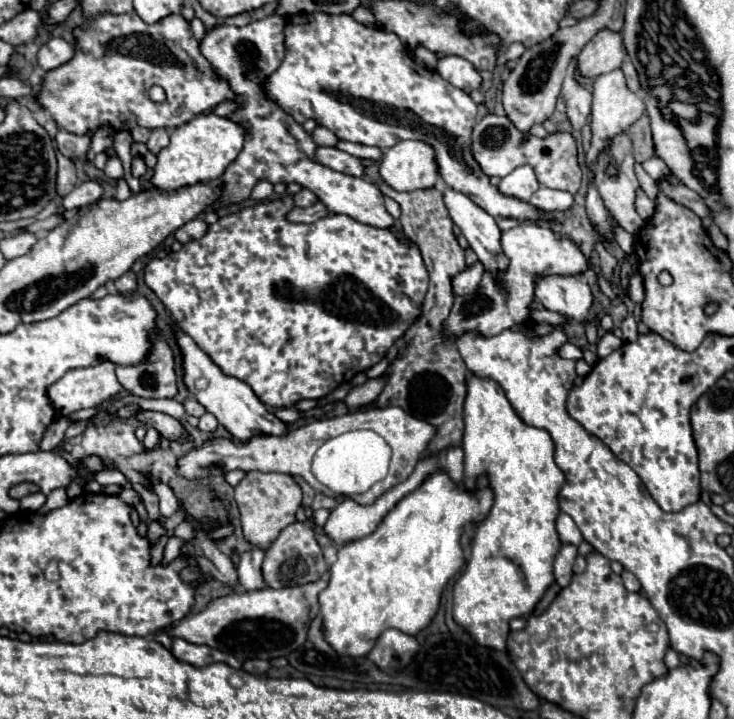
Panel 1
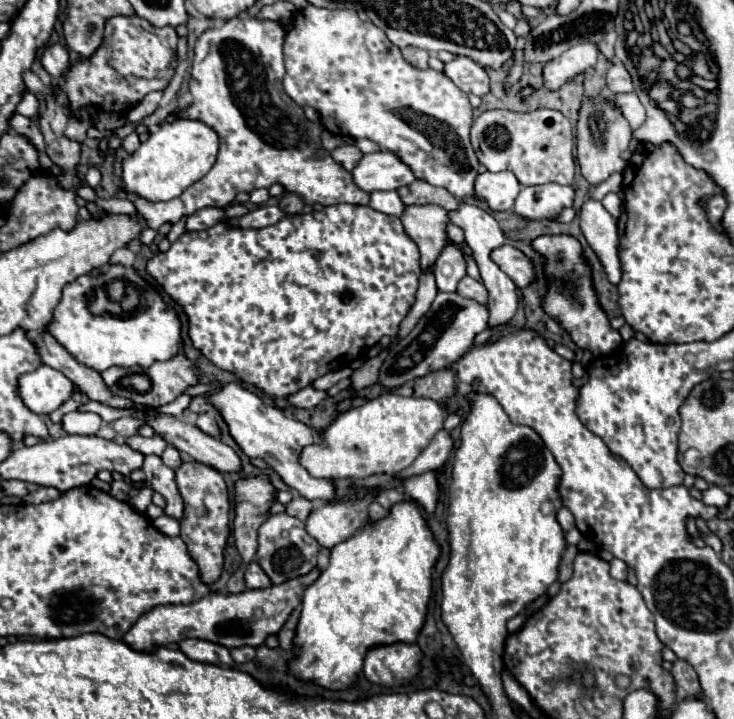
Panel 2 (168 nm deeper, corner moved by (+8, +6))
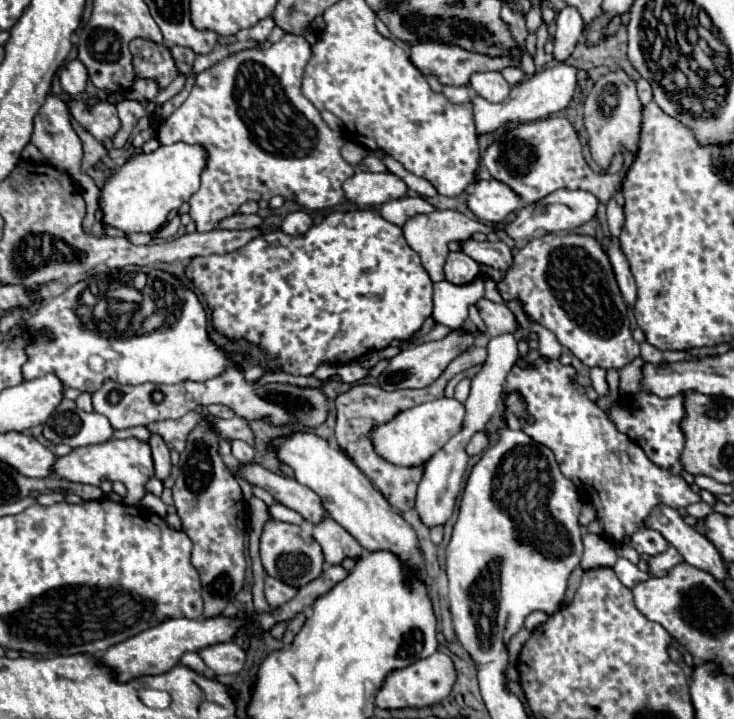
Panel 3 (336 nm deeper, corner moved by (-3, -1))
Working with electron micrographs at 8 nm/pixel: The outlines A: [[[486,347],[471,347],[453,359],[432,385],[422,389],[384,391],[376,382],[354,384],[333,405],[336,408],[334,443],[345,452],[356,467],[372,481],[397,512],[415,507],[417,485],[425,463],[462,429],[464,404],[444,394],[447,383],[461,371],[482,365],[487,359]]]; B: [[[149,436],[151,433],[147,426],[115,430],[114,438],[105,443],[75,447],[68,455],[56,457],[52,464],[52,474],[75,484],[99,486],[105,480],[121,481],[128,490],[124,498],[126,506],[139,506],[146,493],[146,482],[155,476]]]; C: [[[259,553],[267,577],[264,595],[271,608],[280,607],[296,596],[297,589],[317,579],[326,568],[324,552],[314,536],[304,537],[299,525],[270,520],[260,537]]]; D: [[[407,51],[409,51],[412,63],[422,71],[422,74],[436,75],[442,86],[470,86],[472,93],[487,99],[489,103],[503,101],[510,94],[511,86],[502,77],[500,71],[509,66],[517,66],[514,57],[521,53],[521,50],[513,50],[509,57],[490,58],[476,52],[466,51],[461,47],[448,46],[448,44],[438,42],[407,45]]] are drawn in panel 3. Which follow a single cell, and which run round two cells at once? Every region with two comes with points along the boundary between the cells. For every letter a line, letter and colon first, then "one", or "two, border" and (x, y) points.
A: two, border (444, 396), (400, 410), (369, 431), (373, 449), (385, 460), (400, 466), (424, 466)
B: two, border (114, 438), (135, 437), (148, 443)
C: two, border (267, 576), (279, 578), (296, 589)
D: two, border (499, 72), (489, 70), (474, 72), (468, 79), (469, 85)

